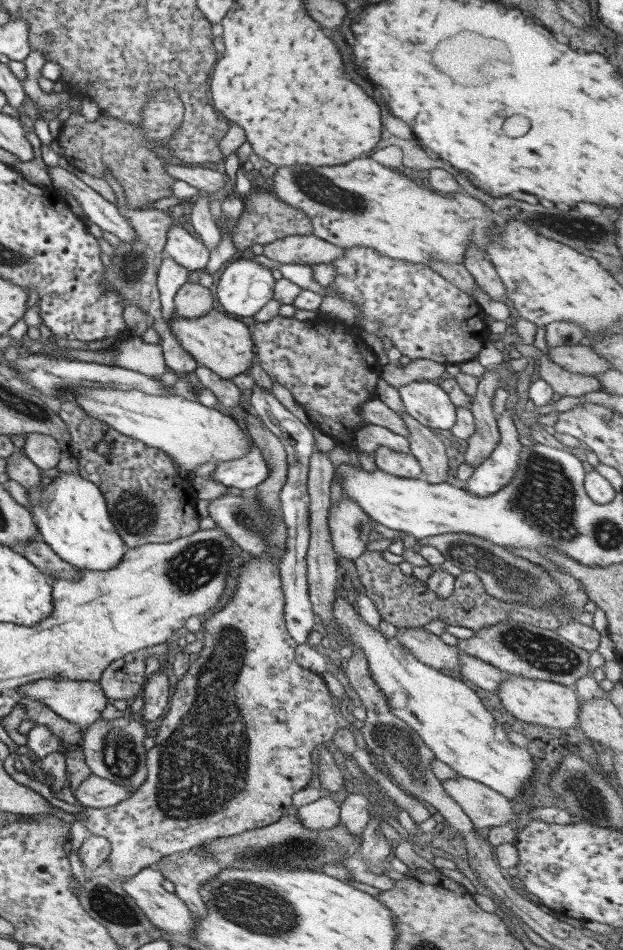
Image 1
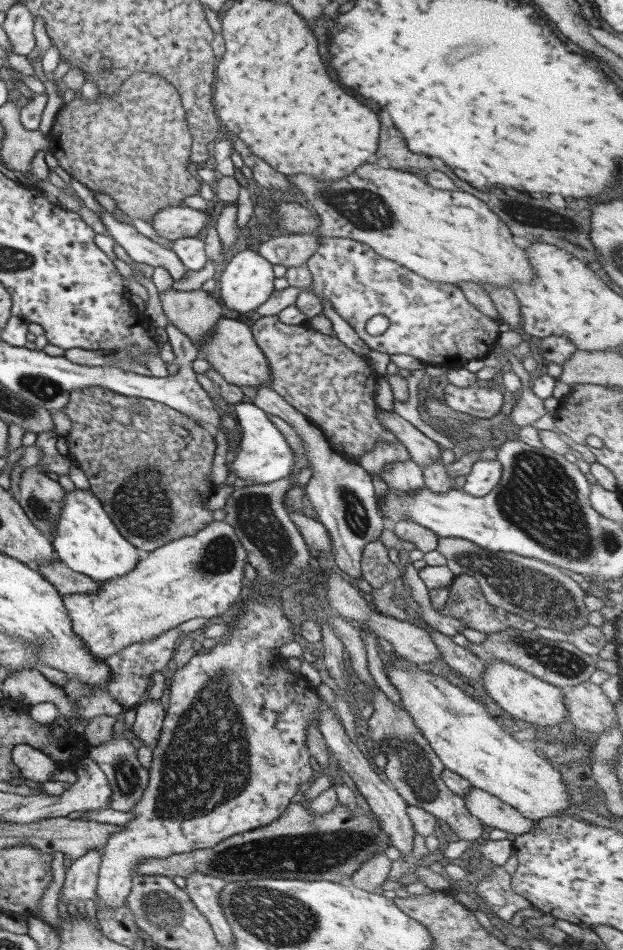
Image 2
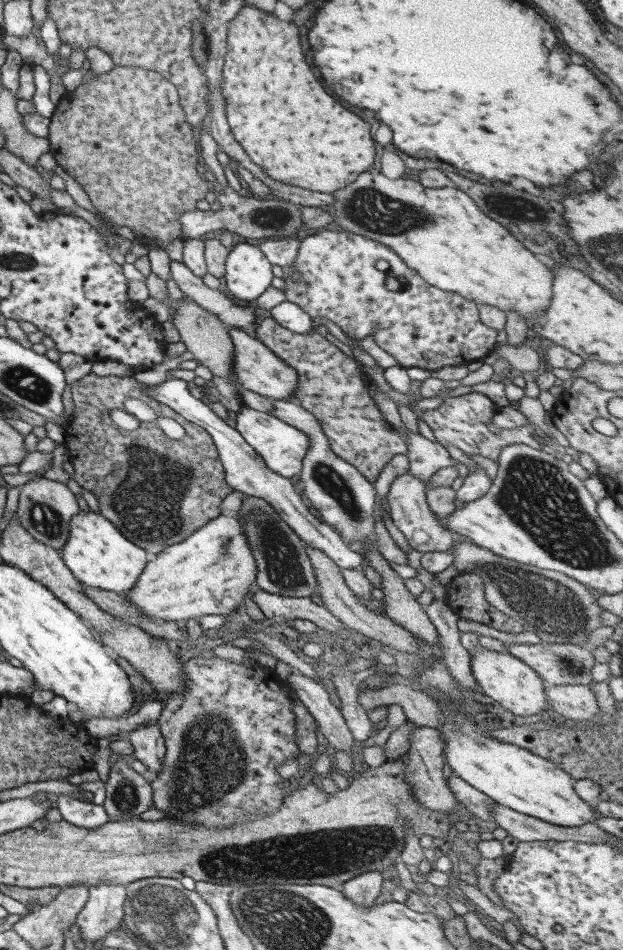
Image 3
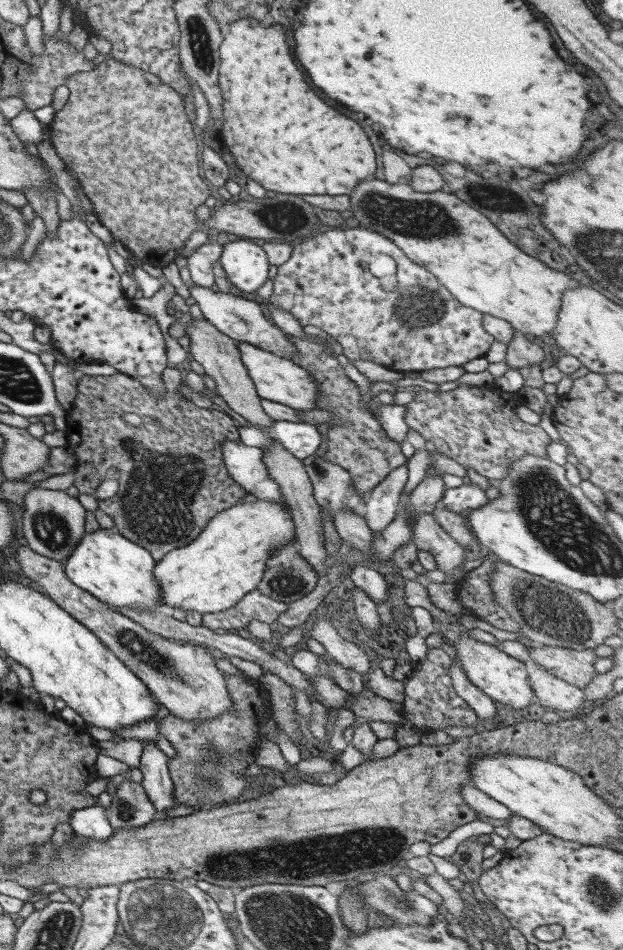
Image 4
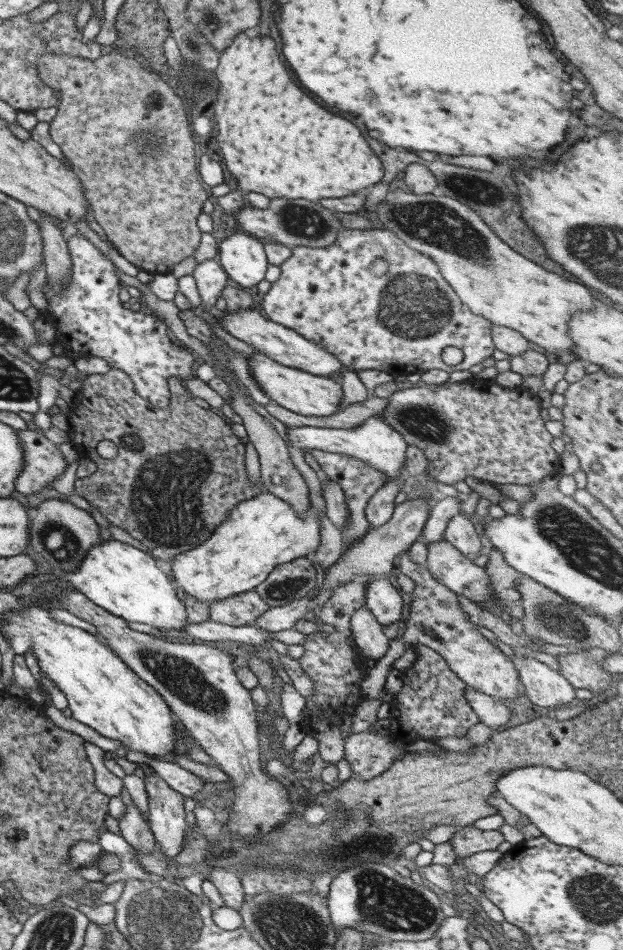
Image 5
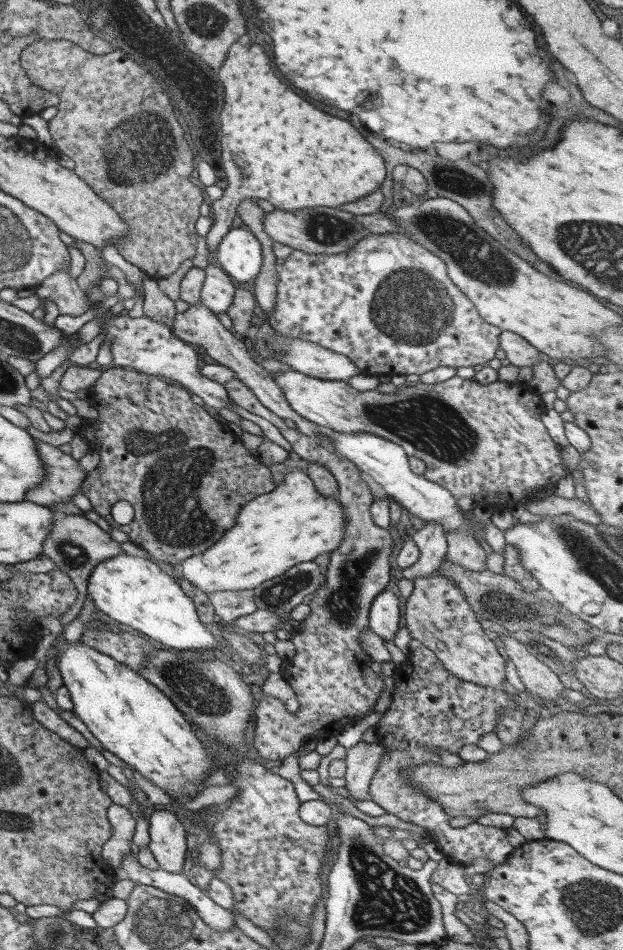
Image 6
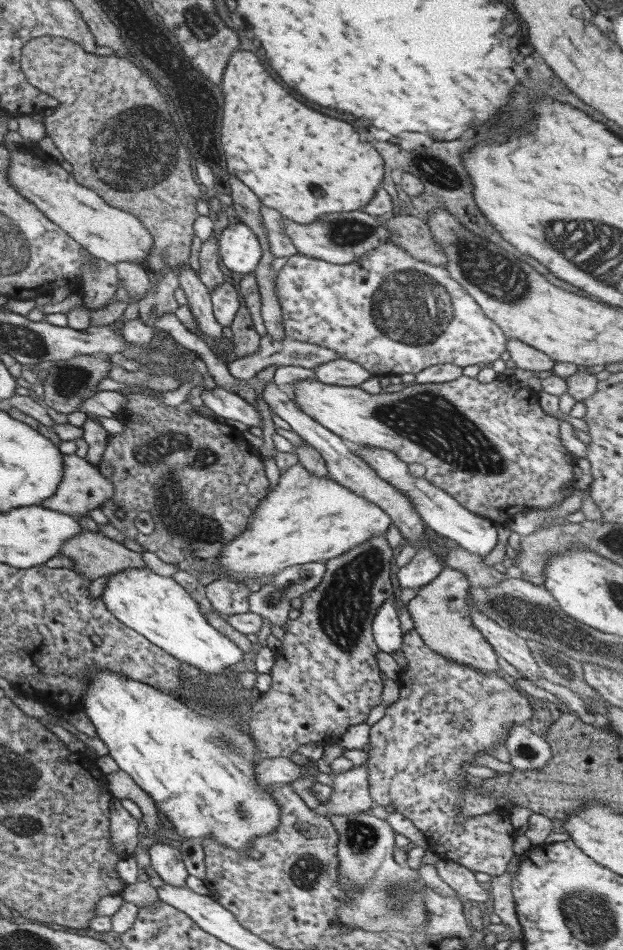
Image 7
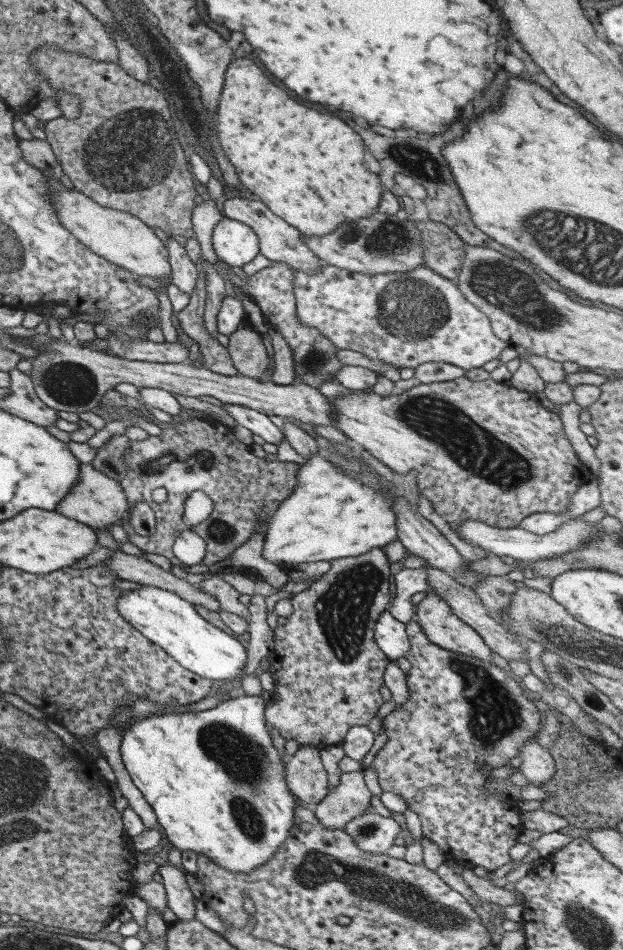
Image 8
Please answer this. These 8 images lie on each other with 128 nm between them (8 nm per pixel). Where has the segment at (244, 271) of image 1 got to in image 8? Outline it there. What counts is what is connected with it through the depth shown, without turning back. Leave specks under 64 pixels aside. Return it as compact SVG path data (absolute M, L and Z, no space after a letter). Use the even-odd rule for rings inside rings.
M226 216L214 227L212 242L218 258L231 267L242 267L260 255L253 228Z

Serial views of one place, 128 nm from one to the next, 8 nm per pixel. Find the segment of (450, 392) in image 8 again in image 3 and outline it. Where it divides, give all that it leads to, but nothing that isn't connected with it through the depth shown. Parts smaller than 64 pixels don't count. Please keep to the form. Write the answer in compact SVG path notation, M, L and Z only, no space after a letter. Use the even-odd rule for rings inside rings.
M230 328L229 333L234 345L233 374L237 384L243 389L270 397L272 399L293 400L293 392L298 384L298 375L295 368L288 366L281 358L278 358L263 342L246 331ZM470 392L456 397L448 397L440 407L432 410L418 411L418 417L430 426L436 440L445 446L453 444L466 455L480 455L498 462L500 451L508 445L528 445L535 449L543 449L545 443L542 439L543 434L524 426L514 429L503 428L500 432L492 432L487 424L498 412L499 407L486 395L478 392Z

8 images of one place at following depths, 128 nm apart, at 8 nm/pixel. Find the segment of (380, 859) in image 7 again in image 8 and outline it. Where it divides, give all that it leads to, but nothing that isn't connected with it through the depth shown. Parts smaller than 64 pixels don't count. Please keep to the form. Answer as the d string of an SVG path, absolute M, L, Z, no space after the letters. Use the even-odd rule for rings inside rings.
M374 811L354 817L345 824L344 829L360 850L371 854L385 854L402 832L396 820Z

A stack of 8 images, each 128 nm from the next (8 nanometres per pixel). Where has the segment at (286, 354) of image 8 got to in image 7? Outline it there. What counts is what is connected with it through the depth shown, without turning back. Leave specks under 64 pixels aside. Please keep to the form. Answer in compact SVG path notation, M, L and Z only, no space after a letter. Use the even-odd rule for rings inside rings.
M229 174L230 179L229 183L231 186L231 197L233 200L233 206L231 209L231 217L233 220L244 223L254 234L257 236L258 242L262 247L262 258L260 263L255 270L255 277L258 283L258 290L260 293L260 302L261 302L261 316L264 320L264 324L268 334L271 334L271 337L274 340L286 339L284 332L284 327L282 324L282 313L281 305L279 304L279 297L277 297L277 289L275 289L275 279L277 278L277 272L272 269L272 262L276 260L270 252L268 244L268 233L265 229L265 224L261 221L261 202L256 194L252 194L252 191L248 186L244 186L244 183L236 177L234 174Z

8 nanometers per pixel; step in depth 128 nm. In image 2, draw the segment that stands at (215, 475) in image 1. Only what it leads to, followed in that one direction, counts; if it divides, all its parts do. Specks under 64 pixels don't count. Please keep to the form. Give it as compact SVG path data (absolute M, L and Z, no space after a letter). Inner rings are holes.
M238 403L231 406L240 432L240 451L231 464L227 464L228 473L234 474L238 479L250 485L264 485L273 481L288 478L296 466L296 455L288 444L287 438L281 430L274 426L272 420L264 410L252 403Z

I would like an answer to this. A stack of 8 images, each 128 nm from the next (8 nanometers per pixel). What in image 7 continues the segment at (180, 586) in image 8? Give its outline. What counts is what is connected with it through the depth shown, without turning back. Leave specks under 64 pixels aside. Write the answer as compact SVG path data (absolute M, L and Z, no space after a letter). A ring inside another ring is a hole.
M86 529L63 542L61 555L67 556L73 562L74 571L92 581L128 567L150 569L145 565L140 553L102 533L96 534Z

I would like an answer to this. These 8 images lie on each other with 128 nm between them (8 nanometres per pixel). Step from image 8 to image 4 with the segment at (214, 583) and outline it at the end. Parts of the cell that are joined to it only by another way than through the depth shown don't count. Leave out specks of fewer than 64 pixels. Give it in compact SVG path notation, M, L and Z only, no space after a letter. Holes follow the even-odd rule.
M255 589L246 594L244 599L240 600L238 605L232 609L220 613L203 614L201 625L210 628L210 630L223 628L239 629L243 632L249 622L254 619L266 622L268 625L277 622L280 614L284 613L288 606L284 602L264 596L262 592Z

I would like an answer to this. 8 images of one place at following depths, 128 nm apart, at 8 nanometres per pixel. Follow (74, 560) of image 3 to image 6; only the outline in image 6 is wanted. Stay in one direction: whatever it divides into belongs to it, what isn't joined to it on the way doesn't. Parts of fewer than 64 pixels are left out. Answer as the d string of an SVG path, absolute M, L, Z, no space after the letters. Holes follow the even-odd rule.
M122 551L99 562L89 576L87 593L90 593L94 604L112 620L132 626L168 648L178 649L184 654L189 650L211 654L218 646L210 627L198 619L193 600L150 559Z

